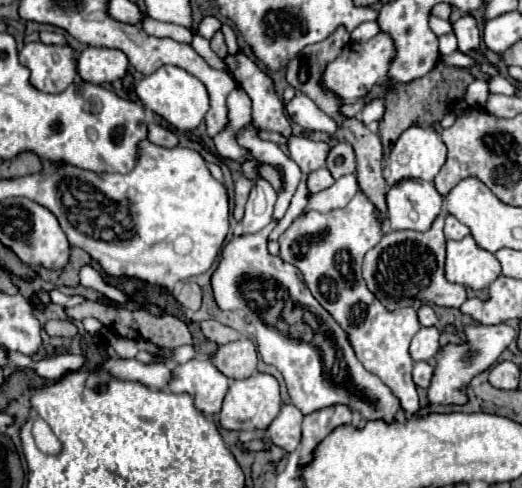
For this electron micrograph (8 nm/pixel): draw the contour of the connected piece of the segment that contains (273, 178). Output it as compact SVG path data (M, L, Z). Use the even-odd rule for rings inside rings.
M262 163L258 171L260 171L260 175L262 175L264 179L268 179L268 181L272 183L272 187L274 187L276 191L280 189L280 185L282 185L282 183L280 183L280 173L278 173L272 165L264 165L264 163Z

